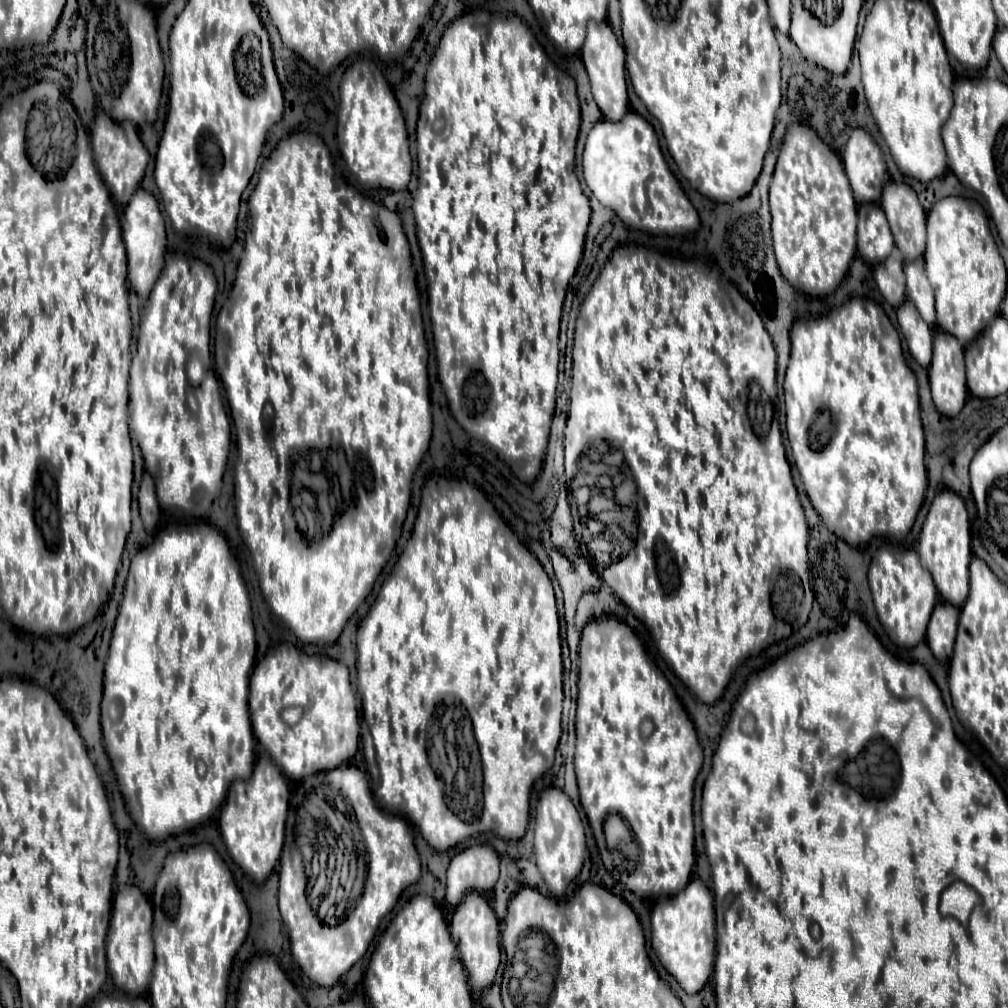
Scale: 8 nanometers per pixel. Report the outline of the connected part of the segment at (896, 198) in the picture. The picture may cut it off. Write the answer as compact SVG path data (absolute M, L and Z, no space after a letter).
M887 183L881 197L881 207L889 219L895 245L905 261L923 257L925 253L925 209L917 193L905 183Z

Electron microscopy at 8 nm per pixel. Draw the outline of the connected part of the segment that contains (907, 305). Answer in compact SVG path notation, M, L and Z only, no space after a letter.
M905 299L897 307L897 319L901 325L901 333L907 341L907 347L911 355L917 359L919 365L927 367L931 363L931 349L933 349L933 331L931 327L923 321L915 305Z

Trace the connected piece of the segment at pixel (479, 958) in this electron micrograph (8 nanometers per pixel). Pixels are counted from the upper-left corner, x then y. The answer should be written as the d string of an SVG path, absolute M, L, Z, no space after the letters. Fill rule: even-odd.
M465 893L463 901L455 907L455 913L451 917L451 937L457 943L459 957L469 973L469 983L473 989L485 989L493 983L499 959L501 959L501 949L499 949L499 921L495 911L491 909L489 901L481 893Z

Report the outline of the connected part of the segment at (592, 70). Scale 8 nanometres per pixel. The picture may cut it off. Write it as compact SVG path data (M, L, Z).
M589 21L587 39L585 39L581 55L583 55L583 63L585 63L589 79L591 79L593 97L595 97L603 117L609 121L621 121L621 117L625 115L625 111L629 107L627 83L625 83L625 49L619 45L619 41L607 21L603 21L603 23Z

